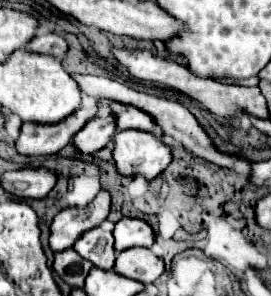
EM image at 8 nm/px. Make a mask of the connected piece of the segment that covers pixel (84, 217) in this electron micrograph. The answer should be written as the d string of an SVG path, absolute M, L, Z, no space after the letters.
M98 192L98 196L86 208L66 208L56 214L50 224L50 248L62 252L74 246L74 242L88 230L100 226L110 212L110 194Z

